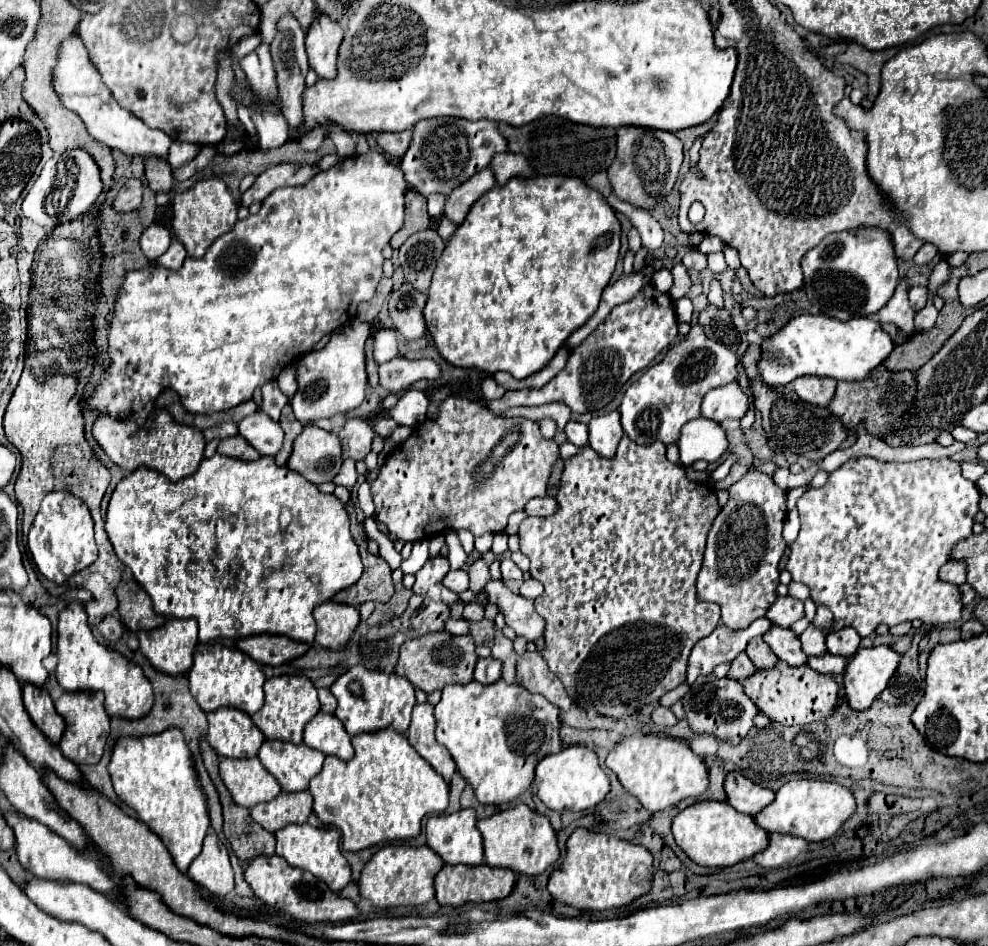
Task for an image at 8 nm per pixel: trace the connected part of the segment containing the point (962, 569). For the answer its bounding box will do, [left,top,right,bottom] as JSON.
[939,561,967,585]

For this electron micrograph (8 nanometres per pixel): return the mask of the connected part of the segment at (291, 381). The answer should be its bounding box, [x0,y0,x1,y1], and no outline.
[277,365,297,399]

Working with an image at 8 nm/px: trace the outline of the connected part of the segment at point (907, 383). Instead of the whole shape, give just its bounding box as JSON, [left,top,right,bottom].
[829,365,917,439]

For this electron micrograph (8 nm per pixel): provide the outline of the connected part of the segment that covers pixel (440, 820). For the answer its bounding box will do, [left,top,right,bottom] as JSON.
[425,809,483,865]

